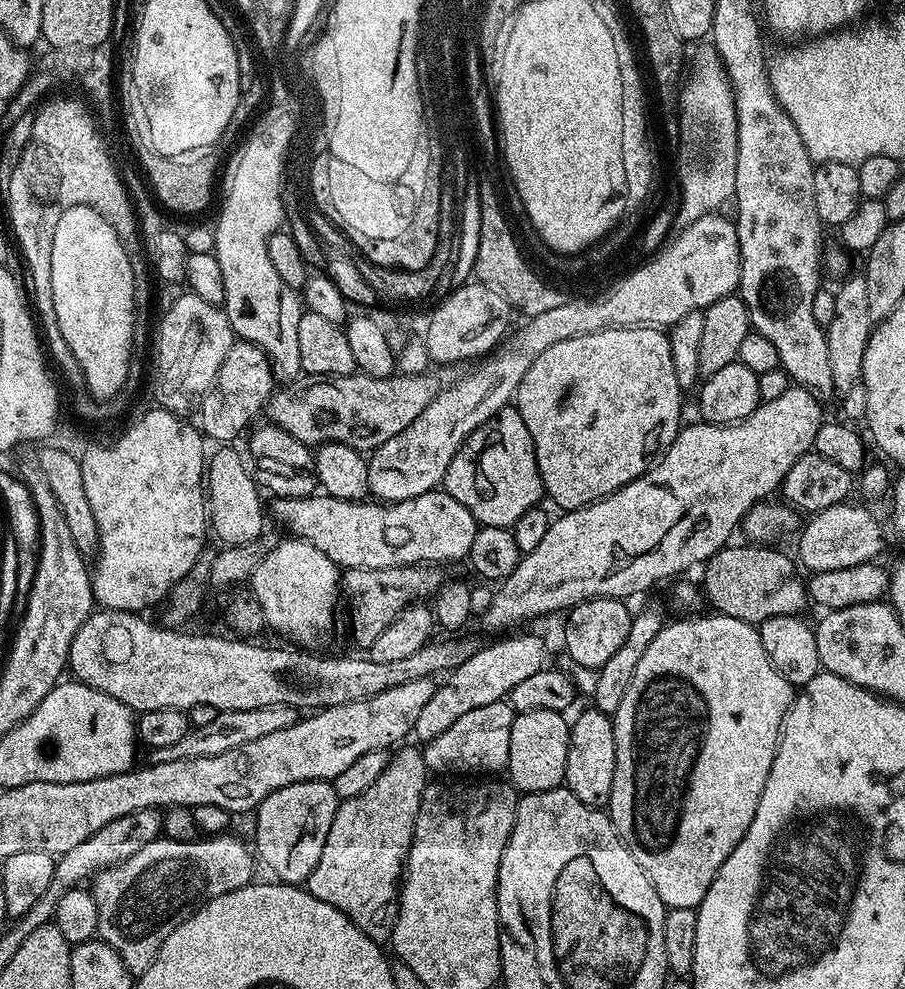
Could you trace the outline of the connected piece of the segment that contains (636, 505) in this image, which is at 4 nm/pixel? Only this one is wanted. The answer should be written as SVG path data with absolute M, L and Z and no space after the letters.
M790 386L786 390L786 394L782 394L782 398L774 398L773 400L765 400L756 407L754 414L750 418L740 420L737 424L710 424L707 422L692 422L687 426L681 427L680 432L676 436L675 442L670 445L667 452L657 459L656 463L648 469L644 475L640 476L634 482L630 482L625 488L620 488L613 496L606 496L600 501L593 504L587 504L584 508L574 508L560 514L560 517L553 519L548 525L546 534L543 535L542 542L539 543L534 550L523 554L522 560L525 565L514 570L514 574L510 578L506 578L495 585L495 599L490 602L488 609L482 610L478 614L480 620L480 628L484 632L496 632L492 634L508 634L513 631L512 624L524 624L527 620L536 620L539 616L548 616L551 612L563 613L570 610L576 604L581 604L587 600L593 600L599 596L615 596L617 598L629 598L635 592L644 592L647 588L655 586L659 580L664 580L667 576L676 576L679 572L684 572L687 568L703 565L707 562L715 552L719 552L721 548L729 543L728 540L732 536L732 531L736 527L741 527L742 521L747 514L756 505L763 501L772 491L779 489L784 483L786 474L790 474L790 466L794 466L794 462L798 462L798 458L802 458L802 454L813 451L816 435L822 423L820 417L821 401L813 396L806 388L799 386Z

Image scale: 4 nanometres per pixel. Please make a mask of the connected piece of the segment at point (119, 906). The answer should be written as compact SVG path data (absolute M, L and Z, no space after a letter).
M212 834L194 840L161 838L142 846L138 854L116 867L105 868L91 881L90 891L98 902L99 939L118 953L129 972L145 972L162 950L162 942L204 904L253 883L253 849L232 835Z

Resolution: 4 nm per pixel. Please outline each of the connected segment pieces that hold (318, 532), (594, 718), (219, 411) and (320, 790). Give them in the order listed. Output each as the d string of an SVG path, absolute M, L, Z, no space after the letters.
M435 490L428 493L420 494L410 500L400 503L389 503L387 506L378 506L368 504L369 502L361 502L359 500L339 500L327 494L313 494L311 496L302 496L299 498L280 498L275 501L276 505L271 505L270 512L276 515L276 520L285 528L285 533L291 534L293 537L301 540L308 540L310 546L318 546L318 550L322 550L322 554L326 554L326 558L330 558L330 562L334 562L336 567L341 570L349 568L369 568L370 570L382 570L383 568L406 568L409 566L441 566L440 564L448 564L451 560L463 561L468 555L470 546L474 546L475 534L478 529L475 518L470 514L470 510L466 510L466 506L462 506L462 502L458 502L458 498L454 498L447 490Z
M588 706L577 720L571 721L568 733L570 746L566 754L564 784L582 802L586 802L586 806L603 809L614 786L616 743L612 729L612 716L609 713L600 712L595 706Z
M233 342L230 346L230 354L222 358L222 366L218 370L212 389L204 395L204 402L198 409L198 417L200 416L198 424L203 435L209 441L235 441L232 439L240 431L243 433L253 423L252 418L259 412L261 415L262 409L272 399L274 395L272 380L274 381L274 373L266 353L253 344Z
M307 780L294 782L290 786L282 786L282 790L274 790L254 810L256 816L256 844L254 852L264 859L264 864L273 872L277 881L285 884L303 885L318 864L322 856L322 846L326 846L326 834L330 834L330 822L334 822L336 807L340 805L340 797L336 795L334 786L326 780Z

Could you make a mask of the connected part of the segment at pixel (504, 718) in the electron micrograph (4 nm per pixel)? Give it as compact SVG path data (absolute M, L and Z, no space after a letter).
M504 700L490 702L490 706L478 706L470 714L462 714L458 722L438 738L427 741L422 751L429 773L436 772L500 772L508 767L510 758L510 726L516 713Z

